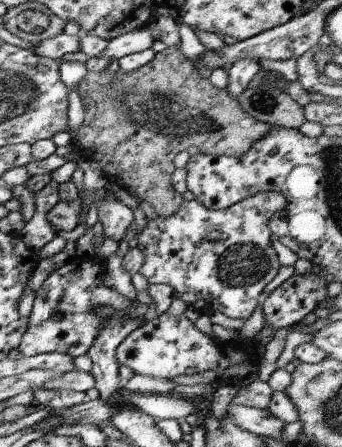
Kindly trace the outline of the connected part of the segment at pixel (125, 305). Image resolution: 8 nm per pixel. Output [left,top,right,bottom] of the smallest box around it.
[17,254,147,357]

